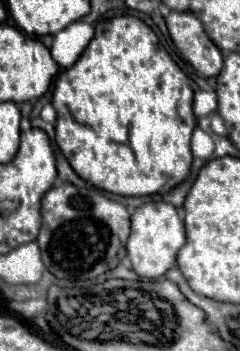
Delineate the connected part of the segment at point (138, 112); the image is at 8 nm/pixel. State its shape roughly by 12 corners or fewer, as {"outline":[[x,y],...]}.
{"outline":[[135,16],[53,86],[89,184],[167,194],[191,168],[193,90]]}

